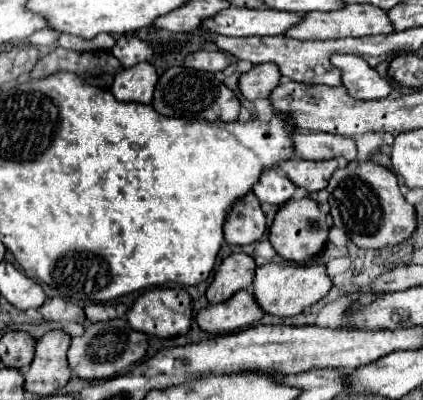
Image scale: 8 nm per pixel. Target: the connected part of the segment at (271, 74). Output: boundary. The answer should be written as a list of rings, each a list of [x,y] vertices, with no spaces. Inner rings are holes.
[[[257,64],[239,78],[239,90],[251,102],[257,98],[267,98],[279,84],[279,78],[281,74],[275,64]]]

